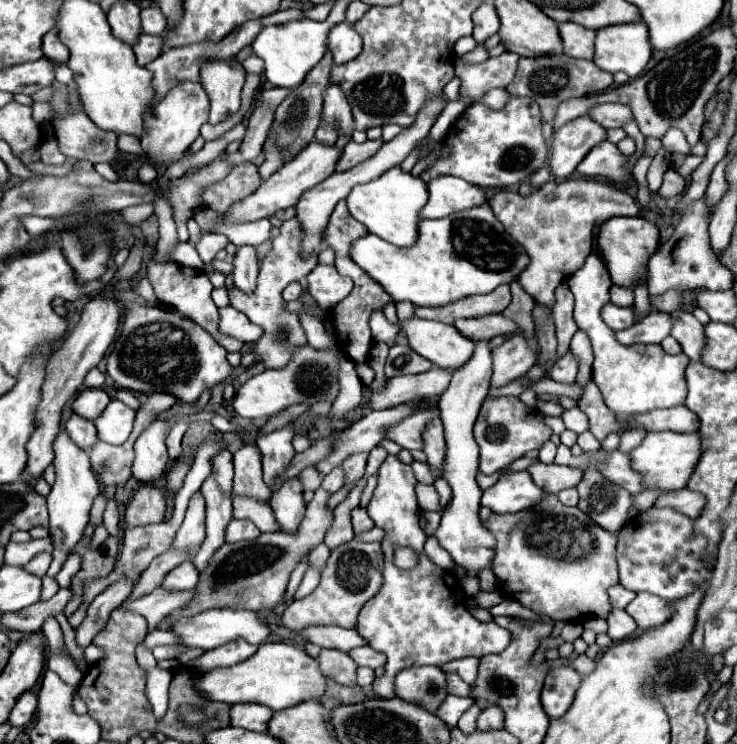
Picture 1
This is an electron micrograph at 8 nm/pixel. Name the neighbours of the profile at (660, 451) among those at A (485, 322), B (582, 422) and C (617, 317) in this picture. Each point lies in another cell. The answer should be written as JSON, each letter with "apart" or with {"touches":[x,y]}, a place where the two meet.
{"A":"apart","B":"apart","C":"apart"}

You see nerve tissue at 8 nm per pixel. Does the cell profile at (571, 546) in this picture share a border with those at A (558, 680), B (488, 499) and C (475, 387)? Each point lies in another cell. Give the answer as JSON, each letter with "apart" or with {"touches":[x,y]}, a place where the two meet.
{"A":"apart","B":{"touches":[521,510]},"C":{"touches":[494,543]}}

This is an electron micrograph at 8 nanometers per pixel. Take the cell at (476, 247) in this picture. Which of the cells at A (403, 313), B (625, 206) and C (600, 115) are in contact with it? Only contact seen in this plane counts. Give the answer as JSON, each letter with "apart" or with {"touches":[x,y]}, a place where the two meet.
{"A":{"touches":[407,301]},"B":{"touches":[511,237]},"C":"apart"}

